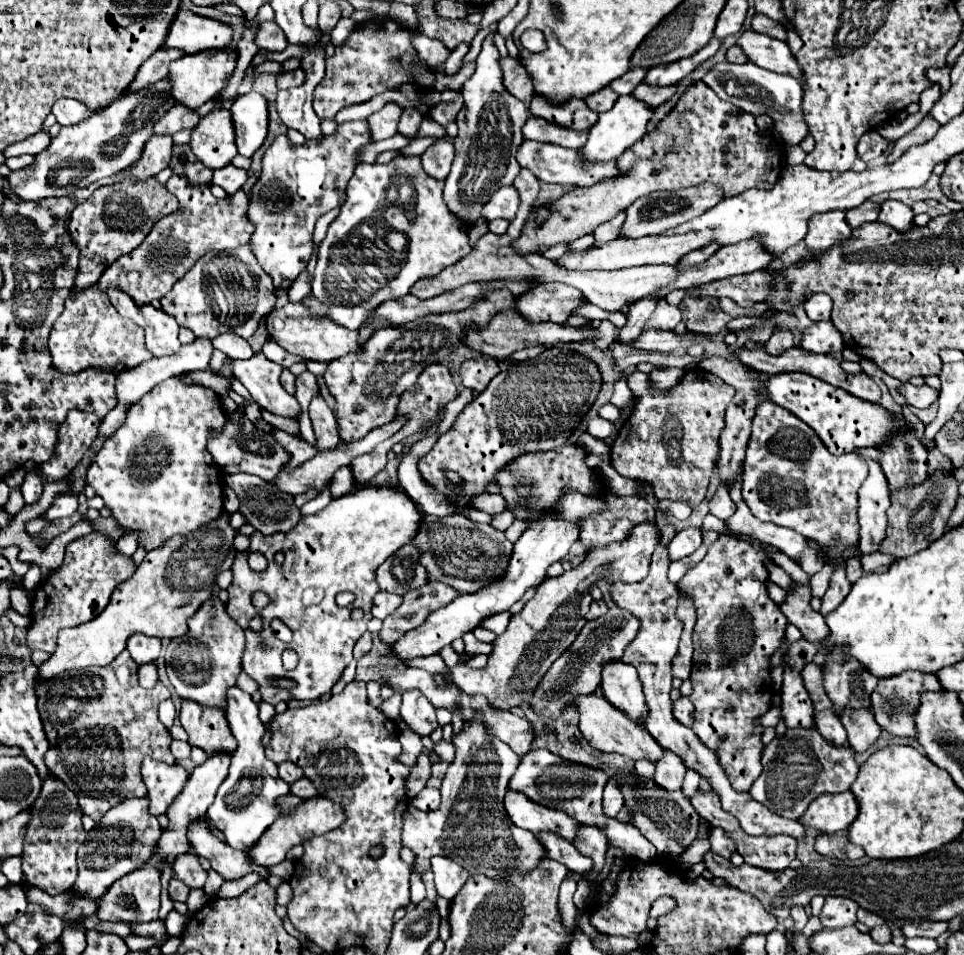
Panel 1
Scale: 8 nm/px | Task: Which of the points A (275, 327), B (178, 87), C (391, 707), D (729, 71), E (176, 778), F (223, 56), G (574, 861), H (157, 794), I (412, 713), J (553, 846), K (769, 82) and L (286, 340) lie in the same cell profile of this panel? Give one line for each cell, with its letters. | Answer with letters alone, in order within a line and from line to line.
A L
B F
C
D K
E H
G J
I

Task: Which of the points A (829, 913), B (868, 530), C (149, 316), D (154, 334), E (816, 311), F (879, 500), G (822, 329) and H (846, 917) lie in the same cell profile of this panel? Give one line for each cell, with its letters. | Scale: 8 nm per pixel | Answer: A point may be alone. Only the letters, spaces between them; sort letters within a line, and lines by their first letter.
A H
B F
C D
E
G

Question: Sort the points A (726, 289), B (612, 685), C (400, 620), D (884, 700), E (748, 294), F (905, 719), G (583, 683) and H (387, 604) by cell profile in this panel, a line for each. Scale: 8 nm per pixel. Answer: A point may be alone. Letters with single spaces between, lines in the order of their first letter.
A E
B
C
D F
G
H

